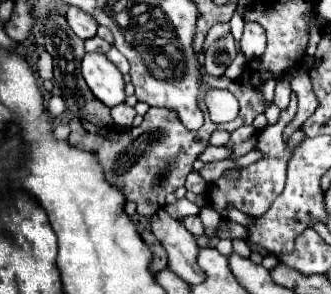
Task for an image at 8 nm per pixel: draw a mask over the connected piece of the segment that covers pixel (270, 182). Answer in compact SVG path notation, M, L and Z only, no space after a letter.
M291 95L291 103L287 109L281 111L279 121L275 125L265 127L259 133L259 149L263 153L263 157L255 163L251 163L249 167L241 169L241 183L237 183L237 187L233 187L233 183L225 183L225 179L217 179L213 183L213 187L209 189L209 205L217 211L225 211L225 207L229 203L233 203L237 209L251 209L251 195L261 195L261 209L269 209L269 205L281 195L281 191L285 189L285 177L287 177L287 163L293 155L293 151L301 145L301 141L305 139L303 129L297 129L289 139L283 139L283 131L285 127L295 119L297 113L297 95Z

